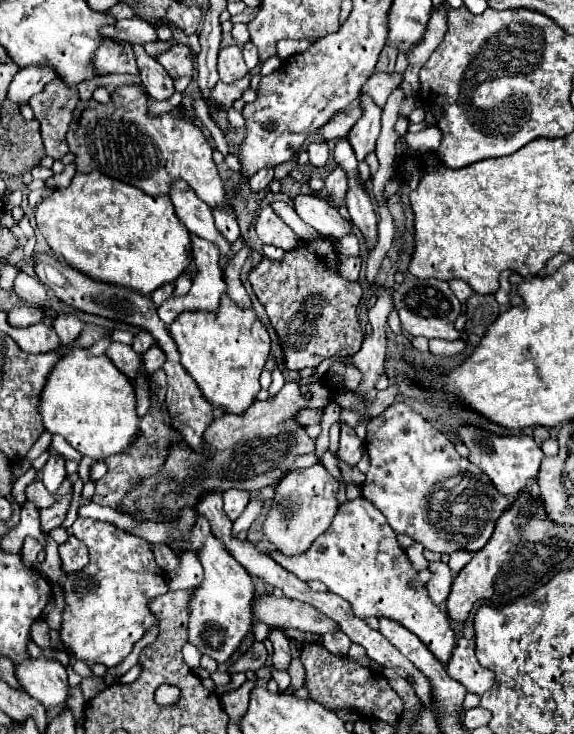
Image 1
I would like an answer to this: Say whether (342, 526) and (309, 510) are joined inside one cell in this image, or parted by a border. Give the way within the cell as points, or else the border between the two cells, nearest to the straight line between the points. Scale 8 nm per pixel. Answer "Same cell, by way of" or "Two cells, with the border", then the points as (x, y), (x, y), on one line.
Two cells, with the border (305, 552), (310, 549), (314, 540), (317, 540), (323, 533), (326, 533), (326, 530), (329, 530), (339, 506)

